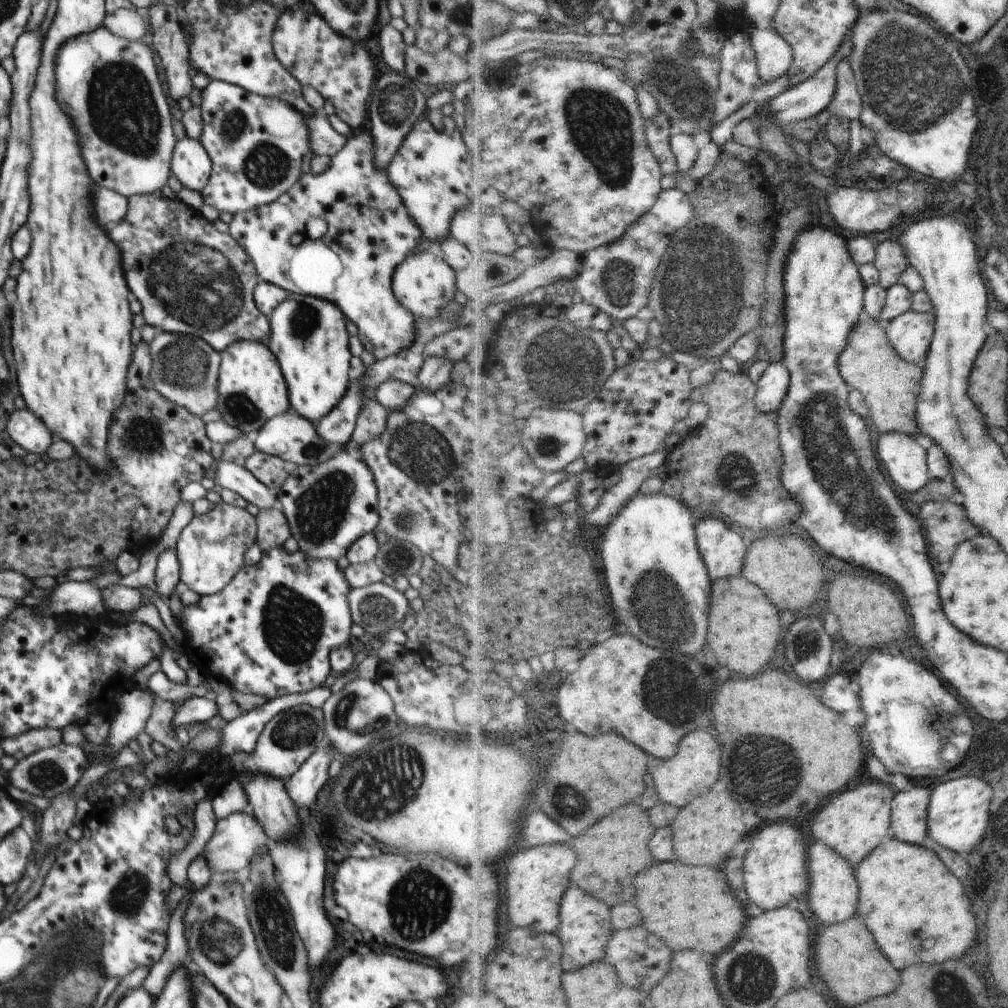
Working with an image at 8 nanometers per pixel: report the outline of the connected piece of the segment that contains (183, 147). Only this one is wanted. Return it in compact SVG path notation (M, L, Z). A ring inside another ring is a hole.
M184 137L176 141L171 160L171 174L178 178L184 188L201 193L204 185L208 184L211 170L210 157L199 140Z

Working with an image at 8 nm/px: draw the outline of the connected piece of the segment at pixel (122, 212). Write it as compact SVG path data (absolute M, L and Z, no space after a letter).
M98 185L93 188L92 204L98 224L105 230L120 224L128 212L128 197Z

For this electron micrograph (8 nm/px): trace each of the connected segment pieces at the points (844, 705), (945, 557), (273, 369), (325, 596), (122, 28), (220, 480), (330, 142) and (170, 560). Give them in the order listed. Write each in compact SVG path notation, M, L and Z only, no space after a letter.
M837 674L830 680L821 698L830 708L848 714L850 710L863 710L860 696L852 690L851 675Z
M949 500L930 501L920 506L919 515L927 532L928 548L936 564L951 562L954 551L960 544L983 533L968 520L963 505Z
M241 340L230 344L221 352L221 356L216 407L226 424L252 437L274 416L292 411L279 360L268 346L256 341Z
M283 546L272 548L268 552L262 553L262 558L258 564L252 566L244 565L240 568L240 572L232 578L232 582L216 594L201 596L200 601L192 606L184 607L180 612L178 620L180 626L184 628L184 639L186 641L184 654L187 655L189 662L195 666L204 666L204 662L212 668L214 677L224 678L231 688L242 692L242 694L256 694L272 700L284 695L298 694L310 692L314 688L322 686L326 681L328 674L330 674L331 666L329 664L329 654L332 649L339 646L346 645L347 640L351 637L350 628L352 627L353 620L347 600L350 586L344 576L344 571L338 568L336 560L312 559L306 556L304 552L297 550L296 552L287 551Z
M120 9L106 15L103 20L106 27L114 36L131 41L140 41L149 32L147 16L140 9Z
M224 459L218 462L214 482L222 488L234 490L246 502L254 504L259 510L272 509L278 494L270 492L245 466L238 466Z
M315 112L314 116L305 120L310 132L310 146L314 155L333 157L346 146L346 136L338 134L323 113Z
M166 548L160 556L155 569L156 592L167 602L176 594L176 586L180 582L179 562L176 549Z

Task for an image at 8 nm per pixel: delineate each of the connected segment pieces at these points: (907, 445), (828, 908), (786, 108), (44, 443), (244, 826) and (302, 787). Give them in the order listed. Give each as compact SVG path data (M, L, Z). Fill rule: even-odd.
M900 432L882 434L878 454L893 481L911 494L934 479L927 467L927 450L918 443L916 436Z
M813 841L809 855L812 868L812 892L809 902L812 911L820 918L821 927L852 920L859 914L861 901L861 884L854 865L826 842Z
M849 35L848 38L844 40L843 47L836 53L836 56L819 72L814 78L796 86L796 88L788 89L783 92L780 96L777 96L772 100L770 104L770 114L776 116L777 122L782 124L782 126L787 127L792 122L800 122L800 120L806 120L824 112L836 98L836 92L838 88L838 66L842 60L849 60L850 56L854 54L854 40L851 39L852 36Z
M24 408L15 410L8 419L6 432L18 446L28 453L45 456L48 448L52 446L52 432L44 426L32 410Z
M246 810L235 812L230 814L228 818L217 820L213 835L202 852L202 856L206 858L206 864L209 864L210 869L218 873L240 872L243 868L250 866L254 856L264 852L264 848L270 845L271 841L264 834L262 826L258 824L258 819L245 812Z
M321 745L320 749L314 751L309 760L290 777L285 789L300 811L310 808L310 804L316 800L318 790L329 779L328 766L332 758L337 758L335 753L334 746Z

